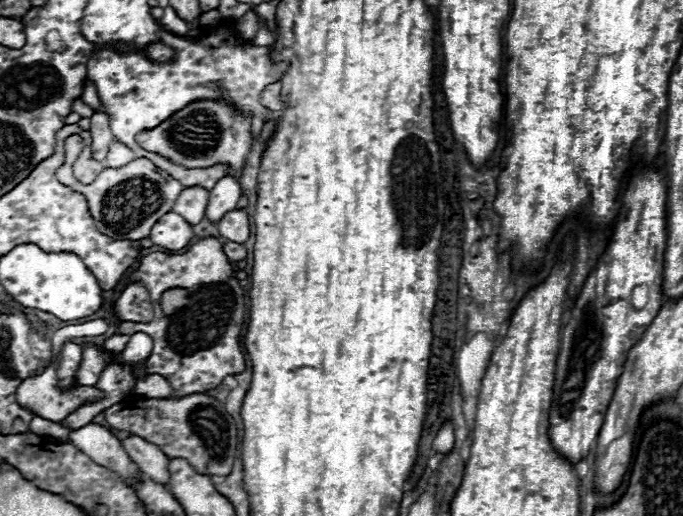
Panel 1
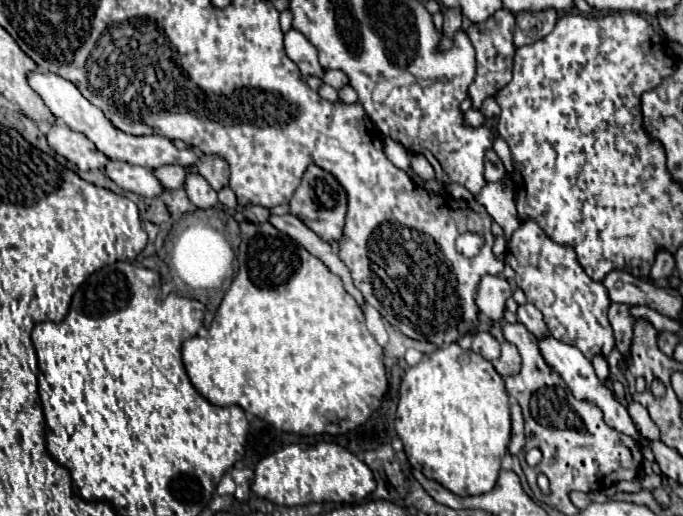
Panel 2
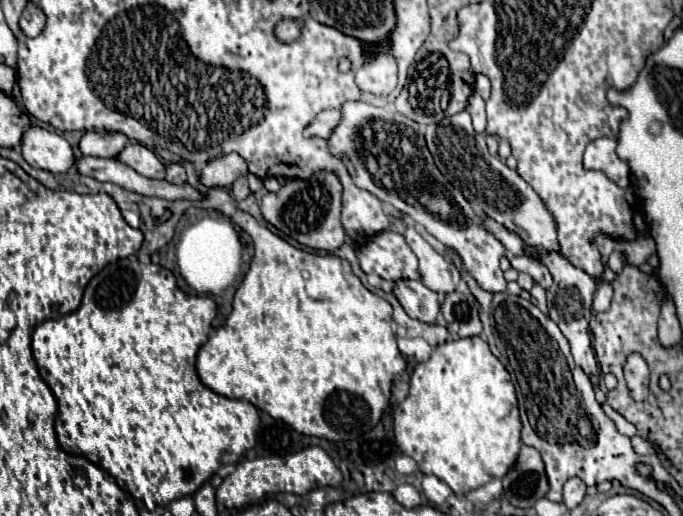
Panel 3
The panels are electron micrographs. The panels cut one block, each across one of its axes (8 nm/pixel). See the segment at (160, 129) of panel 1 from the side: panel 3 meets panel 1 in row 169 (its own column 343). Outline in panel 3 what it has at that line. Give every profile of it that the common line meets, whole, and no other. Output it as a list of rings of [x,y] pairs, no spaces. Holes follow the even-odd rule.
[[[318,170],[308,180],[292,180],[276,194],[268,192],[260,200],[262,216],[286,236],[314,250],[334,252],[346,242],[346,232],[340,222],[342,212],[342,184],[334,170]]]

